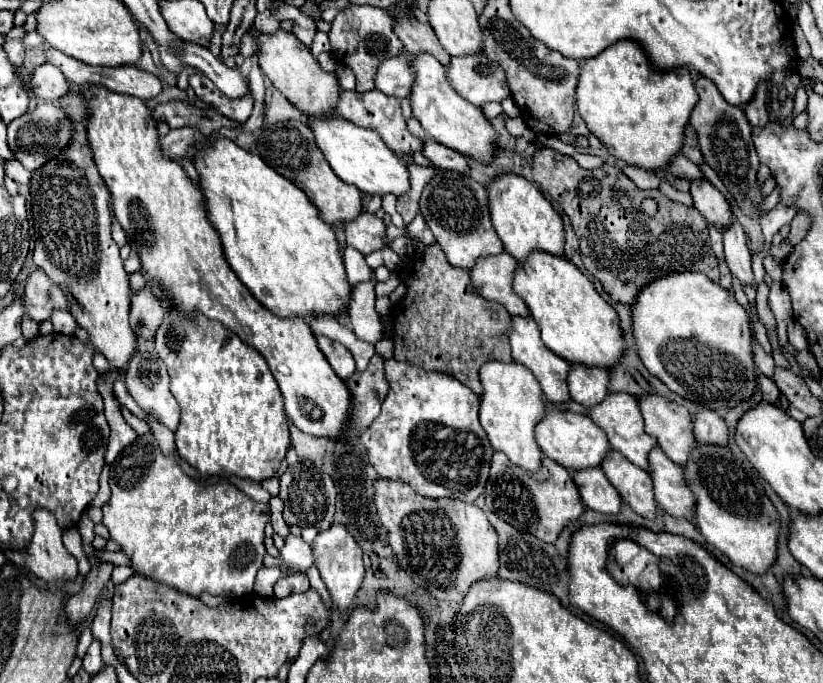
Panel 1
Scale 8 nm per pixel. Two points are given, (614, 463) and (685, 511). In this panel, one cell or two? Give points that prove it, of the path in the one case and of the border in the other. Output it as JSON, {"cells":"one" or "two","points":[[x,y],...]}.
{"cells":"two","points":[[648,471],[650,477],[652,478],[654,497],[657,506]]}

